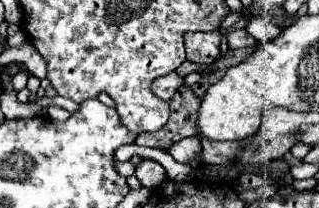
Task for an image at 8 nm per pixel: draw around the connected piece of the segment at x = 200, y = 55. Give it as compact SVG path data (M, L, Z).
M190 32L186 34L186 58L188 62L208 66L220 56L222 32Z

